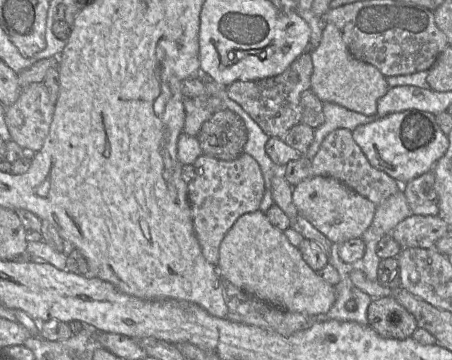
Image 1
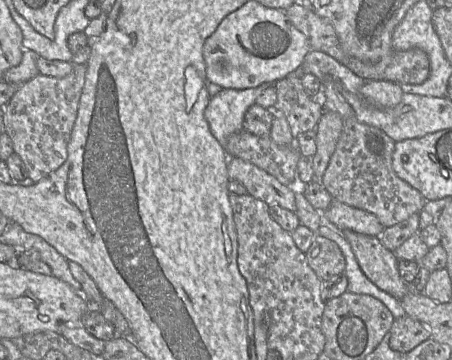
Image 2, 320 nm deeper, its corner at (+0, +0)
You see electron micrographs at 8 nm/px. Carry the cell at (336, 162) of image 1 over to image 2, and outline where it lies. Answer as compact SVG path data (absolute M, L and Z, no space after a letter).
M321 82L318 95L311 98L323 108L337 112L343 121L343 129L321 180L333 200L374 214L384 228L419 213L427 200L417 189L399 178L392 168L396 142L379 128L359 122L353 108L341 95L337 83Z

